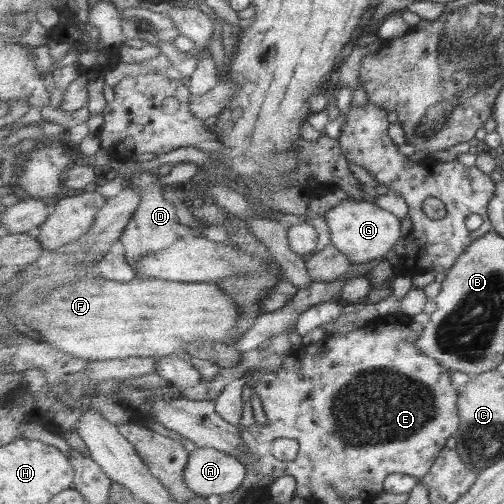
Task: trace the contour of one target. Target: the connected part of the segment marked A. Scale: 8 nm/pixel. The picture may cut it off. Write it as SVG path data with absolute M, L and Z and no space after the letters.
M197 447L190 453L184 479L199 496L221 496L241 487L247 474L247 466L225 451Z

